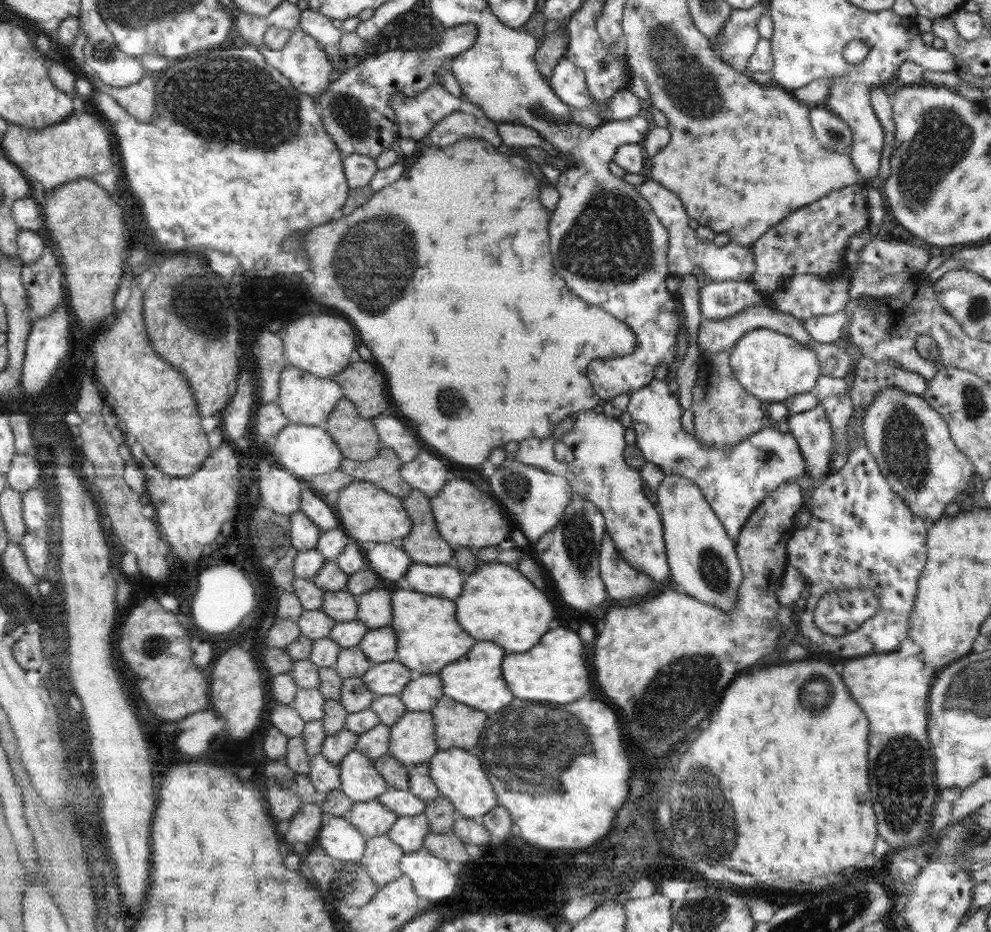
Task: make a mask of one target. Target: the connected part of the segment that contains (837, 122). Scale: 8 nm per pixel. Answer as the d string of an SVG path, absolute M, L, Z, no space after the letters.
M811 107L809 120L811 121L814 138L818 144L830 152L848 154L854 135L848 124L838 118L828 109Z

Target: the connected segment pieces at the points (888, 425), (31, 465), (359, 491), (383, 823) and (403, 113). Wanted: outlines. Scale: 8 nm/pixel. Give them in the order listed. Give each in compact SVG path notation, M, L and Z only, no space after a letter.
M895 387L883 388L862 419L865 443L886 482L908 505L914 516L920 516L922 520L930 518L935 523L945 515L948 504L963 494L970 483L970 476L975 473L970 459L954 444L946 421L929 405L923 395L907 394Z
M34 453L15 454L9 471L5 474L7 484L18 492L24 493L40 486L40 466L34 460Z
M352 481L340 489L333 502L339 526L354 541L365 543L392 543L403 539L412 528L412 521L405 511L401 498L388 494L375 484L366 481Z
M376 799L355 802L346 817L366 838L387 834L398 818Z
M438 75L432 80L429 87L418 96L404 96L401 92L393 94L392 99L390 99L390 108L396 114L399 138L410 138L414 141L420 141L432 131L432 128L437 123L440 123L440 120L452 112L468 108L468 105L463 98L463 94L456 96L447 91L441 75Z

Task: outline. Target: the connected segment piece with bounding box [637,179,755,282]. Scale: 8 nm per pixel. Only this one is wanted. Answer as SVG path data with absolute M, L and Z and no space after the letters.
M646 180L637 186L637 191L644 200L647 200L658 217L658 220L666 227L669 235L668 242L668 272L670 275L687 275L698 266L702 268L703 275L710 277L714 282L724 281L749 281L755 271L754 255L751 247L738 246L737 243L726 244L725 248L718 248L712 244L702 244L696 240L695 230L688 225L689 216L677 193L664 188L660 183Z

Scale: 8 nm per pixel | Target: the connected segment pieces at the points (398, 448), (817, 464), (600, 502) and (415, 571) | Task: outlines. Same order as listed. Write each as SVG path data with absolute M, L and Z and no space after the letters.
M385 414L371 419L382 446L391 448L402 463L409 463L424 449L415 429L398 417Z
M819 402L812 410L791 413L781 424L798 443L807 476L820 482L830 473L831 454L835 450L832 427L823 406Z
M593 409L575 412L574 427L564 435L562 442L572 449L574 460L562 463L554 457L553 434L548 438L530 438L520 442L514 458L529 466L534 466L558 476L563 476L575 493L593 502L605 518L605 528L612 542L629 566L649 576L656 588L664 588L671 582L663 523L660 521L656 501L649 494L640 477L639 468L624 461L624 449L628 447L624 439L626 428L618 418L596 413Z
M409 564L403 586L424 595L443 597L452 601L464 592L466 575L448 565Z

